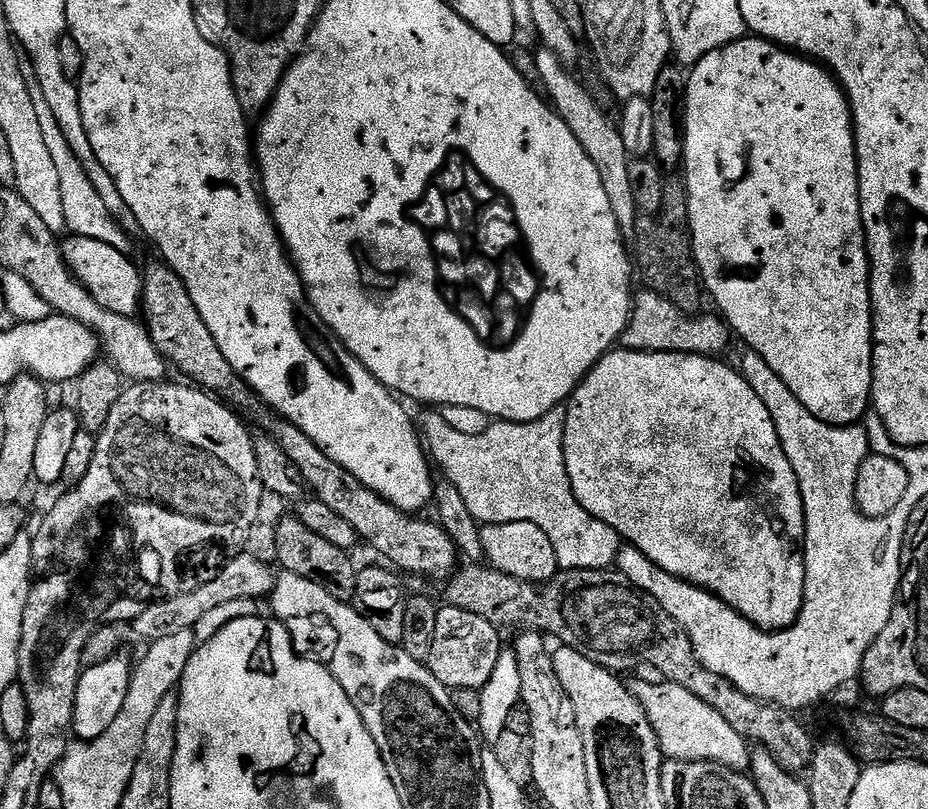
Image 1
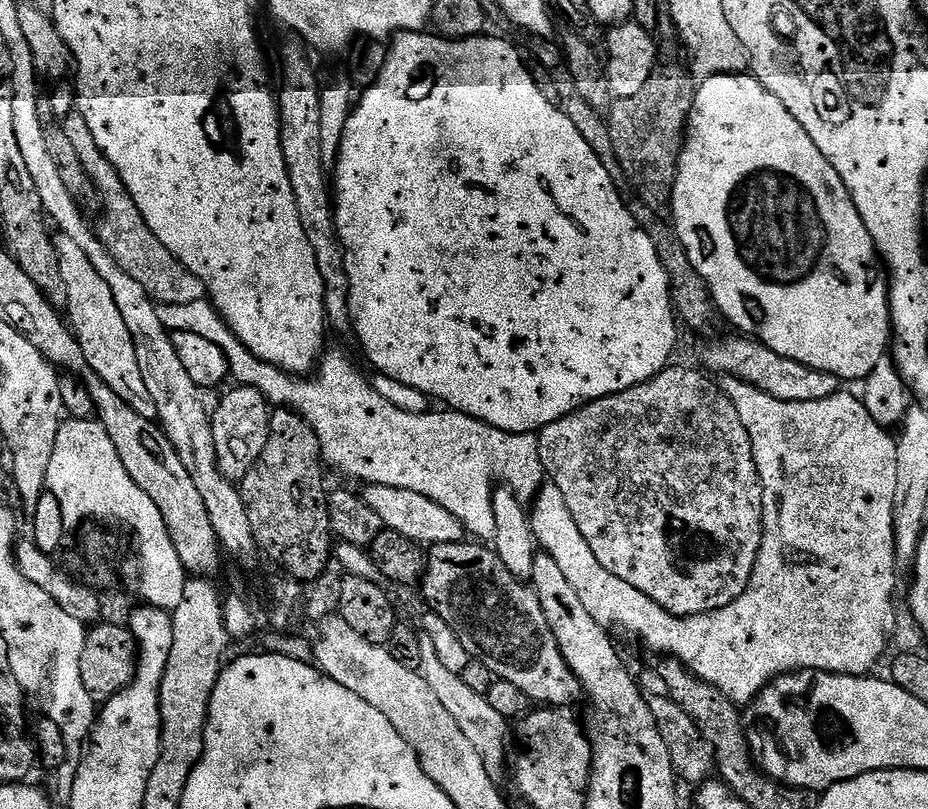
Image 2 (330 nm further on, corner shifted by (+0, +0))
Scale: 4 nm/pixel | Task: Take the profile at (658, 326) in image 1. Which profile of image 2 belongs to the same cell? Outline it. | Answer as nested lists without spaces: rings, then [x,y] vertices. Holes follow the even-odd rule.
[[[743,334],[736,336],[716,340],[705,350],[704,360],[713,368],[713,373],[721,372],[721,377],[746,382],[782,402],[822,402],[822,398],[830,398],[841,391],[842,382],[834,374],[802,366],[802,362],[794,362],[794,358],[782,358],[782,354],[774,354],[774,350],[755,338]]]

